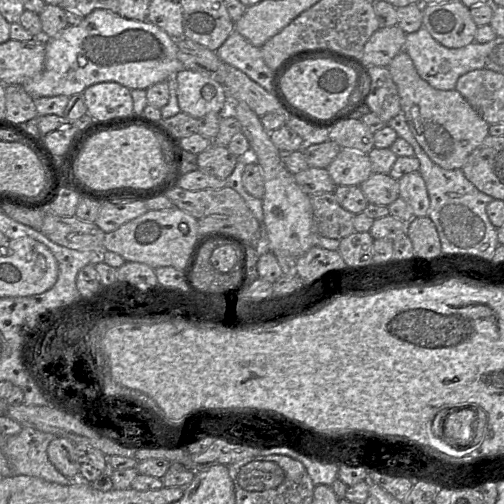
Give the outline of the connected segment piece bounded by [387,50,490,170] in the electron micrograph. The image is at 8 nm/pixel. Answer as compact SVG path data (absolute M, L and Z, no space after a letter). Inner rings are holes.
M405 51L399 52L387 68L398 88L401 111L423 151L446 170L461 169L470 153L489 135L490 125L456 89L435 89L423 80Z

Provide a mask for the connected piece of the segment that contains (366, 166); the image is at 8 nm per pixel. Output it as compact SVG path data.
M342 149L326 168L336 186L359 186L372 174L367 154Z

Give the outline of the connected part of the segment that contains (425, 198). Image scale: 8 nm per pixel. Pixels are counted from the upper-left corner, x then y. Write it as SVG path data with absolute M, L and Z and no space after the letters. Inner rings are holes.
M418 171L398 180L399 196L410 206L414 217L428 216L430 200L426 184Z

